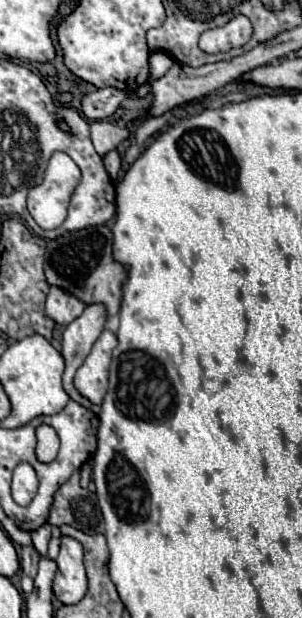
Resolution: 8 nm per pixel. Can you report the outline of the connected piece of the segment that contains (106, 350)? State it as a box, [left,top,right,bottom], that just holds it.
[75,329,117,405]

